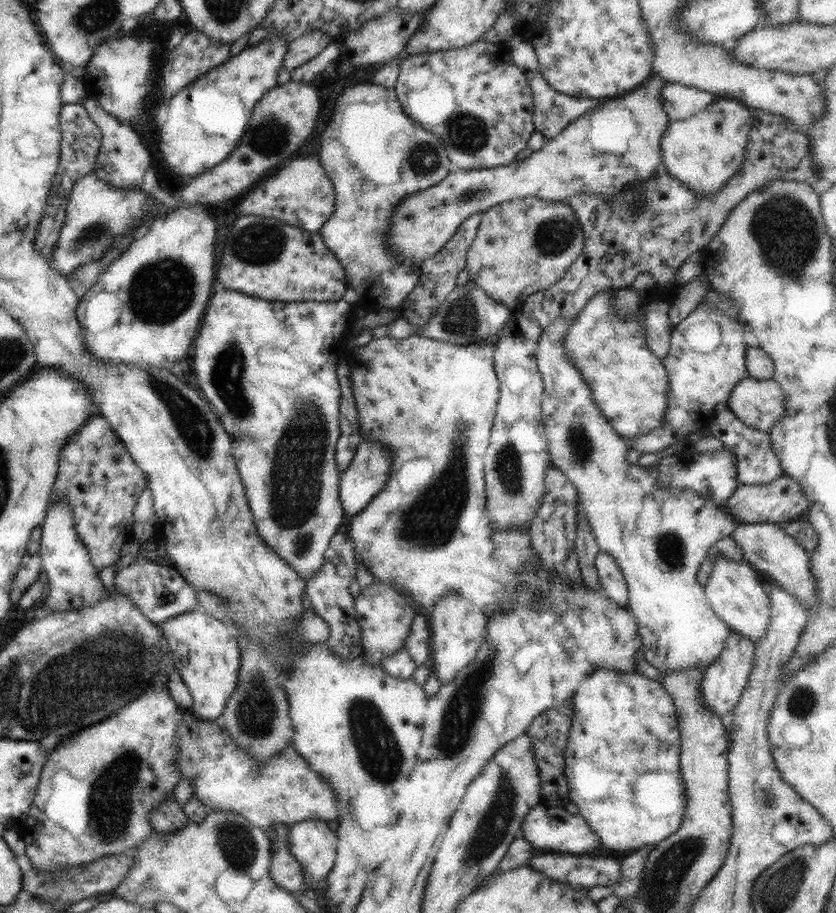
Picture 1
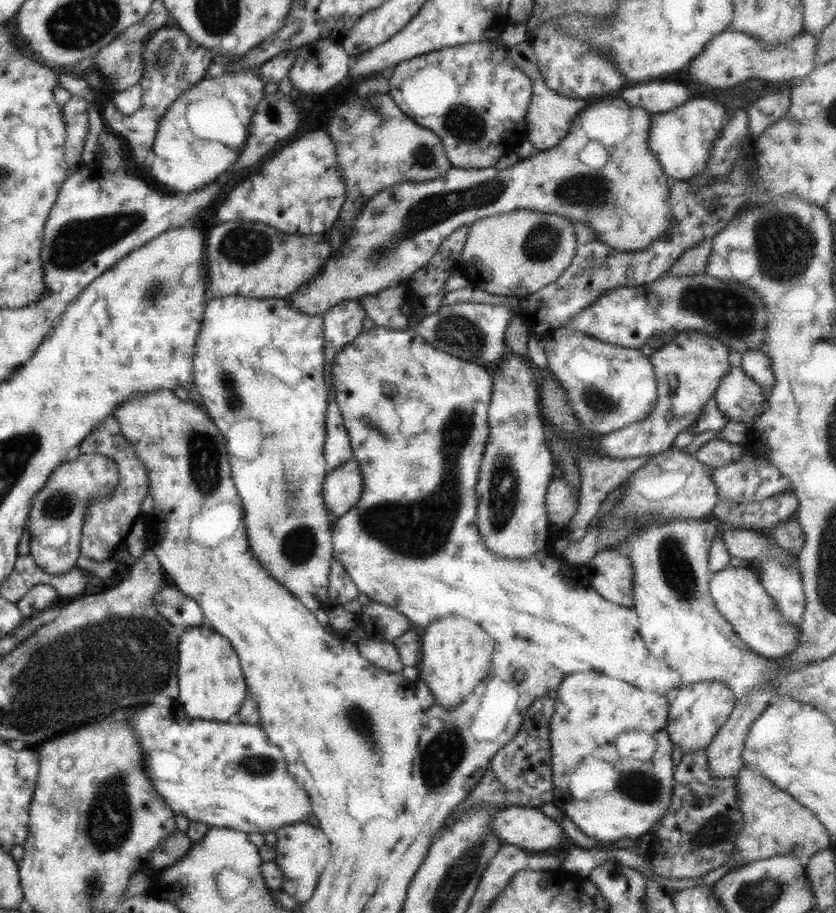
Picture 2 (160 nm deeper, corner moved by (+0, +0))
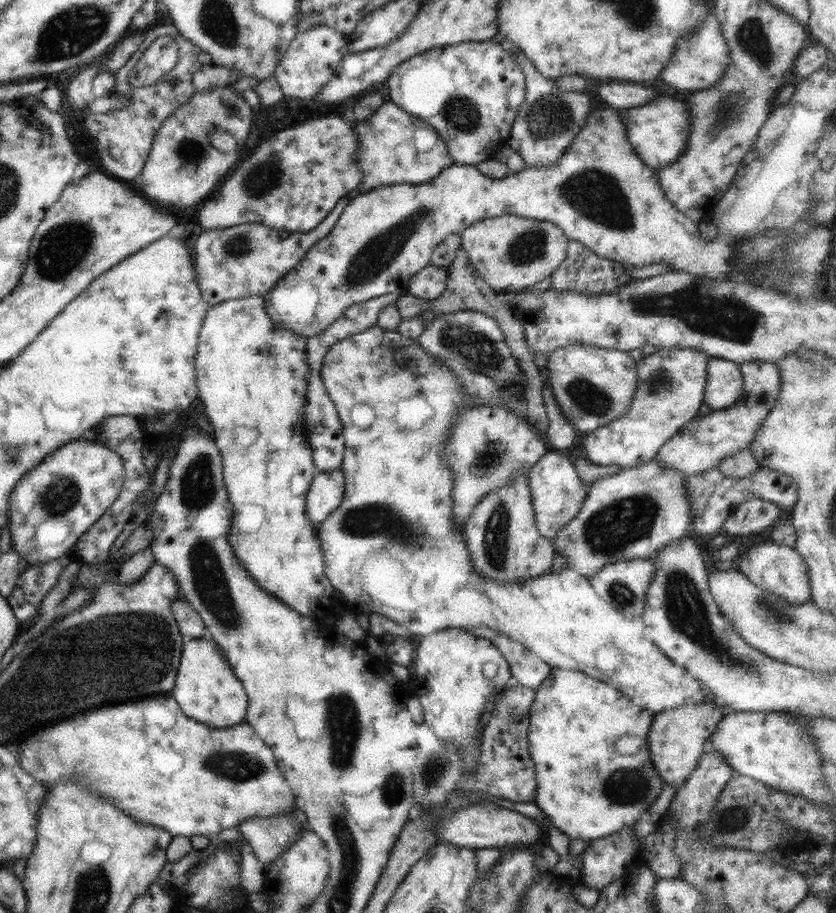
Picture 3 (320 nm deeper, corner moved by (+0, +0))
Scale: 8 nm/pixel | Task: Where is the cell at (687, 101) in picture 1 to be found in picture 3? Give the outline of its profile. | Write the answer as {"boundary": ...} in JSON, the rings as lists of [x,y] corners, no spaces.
{"boundary":[[[614,81],[608,84],[600,84],[596,88],[596,94],[600,100],[608,102],[614,109],[624,110],[644,106],[656,98],[660,98],[660,92],[652,88],[642,87],[638,84]]]}

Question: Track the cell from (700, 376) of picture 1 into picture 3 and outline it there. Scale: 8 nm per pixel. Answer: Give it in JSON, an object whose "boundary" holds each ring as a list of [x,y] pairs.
{"boundary":[[[658,349],[635,362],[638,382],[633,403],[620,418],[606,426],[587,432],[582,438],[584,453],[592,463],[621,467],[639,467],[650,462],[661,446],[695,418],[704,398],[707,379],[707,362],[712,356],[698,349]]]}

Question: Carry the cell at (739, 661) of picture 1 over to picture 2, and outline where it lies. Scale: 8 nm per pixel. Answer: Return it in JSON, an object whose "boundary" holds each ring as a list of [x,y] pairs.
{"boundary":[[[703,681],[698,683],[686,683],[676,690],[670,698],[668,722],[665,730],[670,735],[674,746],[686,754],[699,748],[707,748],[714,735],[728,720],[730,713],[736,704],[732,689],[718,681]]]}

